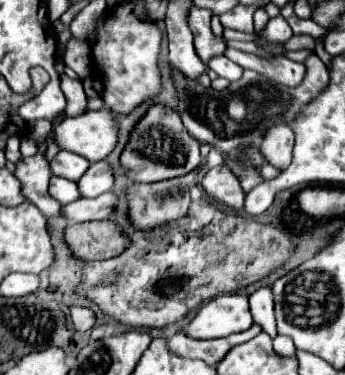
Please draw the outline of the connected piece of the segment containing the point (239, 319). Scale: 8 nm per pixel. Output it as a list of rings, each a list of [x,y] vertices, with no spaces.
[[[219,295],[207,301],[183,329],[193,339],[217,339],[251,327],[247,295]]]

